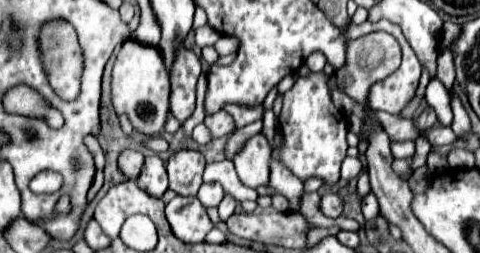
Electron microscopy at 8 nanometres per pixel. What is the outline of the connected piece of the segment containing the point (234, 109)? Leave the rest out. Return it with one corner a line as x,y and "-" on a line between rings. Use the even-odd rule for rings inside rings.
225,104
223,110
227,114
233,116
237,128
243,128
255,120
261,120
263,116
263,104
255,104
255,106
243,106
243,104

